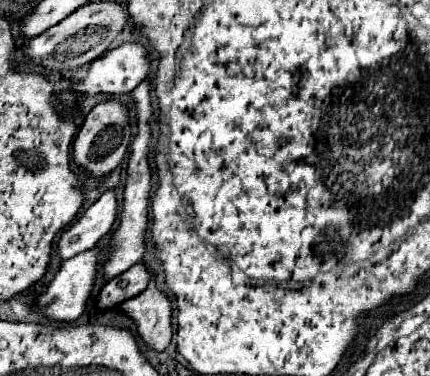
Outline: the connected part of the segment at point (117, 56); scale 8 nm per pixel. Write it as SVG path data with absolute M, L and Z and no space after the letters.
M123 43L117 49L107 51L105 55L101 55L89 69L89 73L85 75L85 79L81 83L73 83L71 89L79 91L79 93L109 93L109 95L121 95L121 93L129 93L133 91L147 75L149 75L149 67L151 67L151 59L147 49L141 43Z

